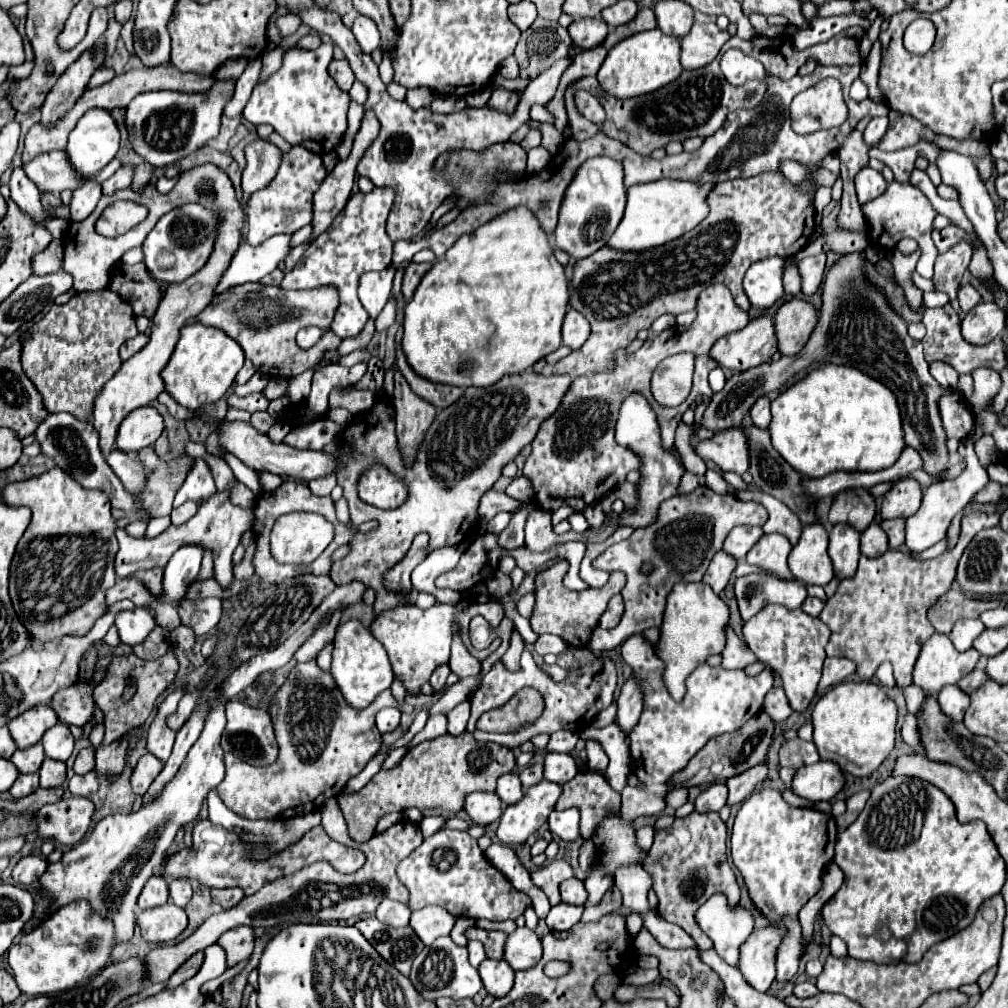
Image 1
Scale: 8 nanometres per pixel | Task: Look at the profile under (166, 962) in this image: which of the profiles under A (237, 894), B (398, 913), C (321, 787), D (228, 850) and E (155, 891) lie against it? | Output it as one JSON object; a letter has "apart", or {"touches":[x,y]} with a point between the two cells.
{"A":{"touches":[235,904]},"B":{"touches":[391,899]},"C":{"touches":[326,799]},"D":{"touches":[321,861]},"E":"apart"}

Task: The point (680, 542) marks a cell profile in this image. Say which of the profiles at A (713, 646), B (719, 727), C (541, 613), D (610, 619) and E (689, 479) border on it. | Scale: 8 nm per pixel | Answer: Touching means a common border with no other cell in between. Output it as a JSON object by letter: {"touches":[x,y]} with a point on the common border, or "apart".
{"A":{"touches":[670,591]},"B":{"touches":[627,638]},"C":{"touches":[625,577]},"D":{"touches":[620,617]},"E":{"touches":[691,490]}}

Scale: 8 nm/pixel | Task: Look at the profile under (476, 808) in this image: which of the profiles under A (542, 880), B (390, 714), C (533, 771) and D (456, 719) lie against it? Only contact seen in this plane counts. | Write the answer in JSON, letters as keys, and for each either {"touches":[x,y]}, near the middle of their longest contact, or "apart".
{"A":"apart","B":"apart","C":"apart","D":"apart"}

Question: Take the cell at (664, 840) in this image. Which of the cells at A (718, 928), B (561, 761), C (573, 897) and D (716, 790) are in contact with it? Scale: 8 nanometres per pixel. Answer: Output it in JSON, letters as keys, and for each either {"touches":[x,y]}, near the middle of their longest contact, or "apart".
{"A":{"touches":[702,904]},"B":"apart","C":"apart","D":{"touches":[706,812]}}

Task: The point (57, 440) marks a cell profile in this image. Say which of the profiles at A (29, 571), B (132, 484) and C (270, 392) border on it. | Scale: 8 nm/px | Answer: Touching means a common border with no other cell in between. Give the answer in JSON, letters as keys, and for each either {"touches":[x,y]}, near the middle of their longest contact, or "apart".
{"A":{"touches":[83,486]},"B":{"touches":[118,477]},"C":"apart"}

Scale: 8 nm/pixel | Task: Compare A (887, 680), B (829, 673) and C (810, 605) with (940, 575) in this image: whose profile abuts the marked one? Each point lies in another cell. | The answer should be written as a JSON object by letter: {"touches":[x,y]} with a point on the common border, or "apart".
{"A":{"touches":[891,669]},"B":{"touches":[845,658]},"C":{"touches":[822,609]}}

